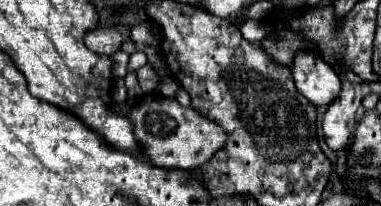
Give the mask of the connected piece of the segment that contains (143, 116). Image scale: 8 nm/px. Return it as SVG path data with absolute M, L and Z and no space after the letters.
M147 95L137 107L129 111L129 119L135 125L137 141L145 147L147 157L155 167L165 169L197 169L205 165L213 153L223 149L223 141L227 141L227 133L223 133L221 125L215 121L207 121L201 113L195 113L191 107L183 107L177 99Z

